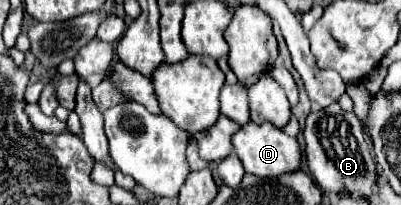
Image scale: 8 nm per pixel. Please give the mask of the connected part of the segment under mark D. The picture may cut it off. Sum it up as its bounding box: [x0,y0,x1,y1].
[233,122,301,178]

